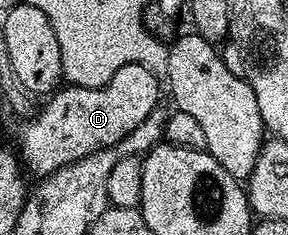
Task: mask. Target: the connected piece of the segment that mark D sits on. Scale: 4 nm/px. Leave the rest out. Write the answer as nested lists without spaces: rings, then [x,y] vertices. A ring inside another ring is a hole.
[[[127,63],[113,74],[113,78],[104,87],[89,88],[66,85],[58,89],[48,99],[50,101],[45,108],[30,117],[21,130],[17,148],[26,171],[33,172],[37,178],[42,178],[57,171],[61,166],[72,164],[99,149],[115,145],[121,138],[132,132],[137,125],[140,125],[151,112],[156,111],[159,84],[161,84],[161,80],[155,75],[155,72],[139,63]]]

